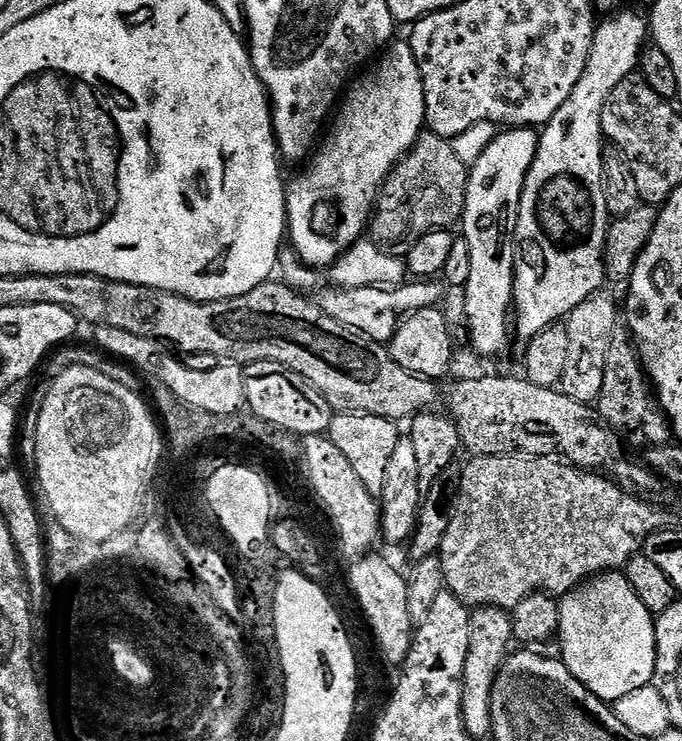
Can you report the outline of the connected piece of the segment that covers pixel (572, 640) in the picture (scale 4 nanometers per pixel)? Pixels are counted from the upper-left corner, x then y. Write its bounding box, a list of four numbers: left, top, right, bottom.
[560,570,656,702]

